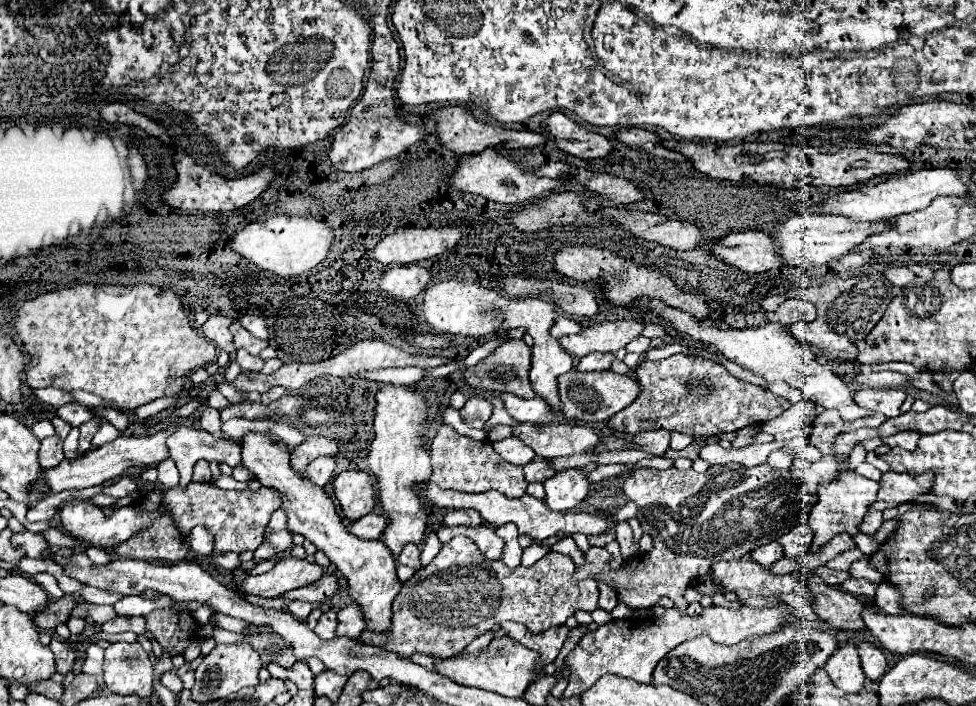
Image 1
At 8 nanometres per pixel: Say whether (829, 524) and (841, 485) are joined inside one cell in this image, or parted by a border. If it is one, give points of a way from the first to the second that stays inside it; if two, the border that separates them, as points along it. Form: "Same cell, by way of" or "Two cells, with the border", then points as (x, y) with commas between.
Same cell, by way of (822, 514)

